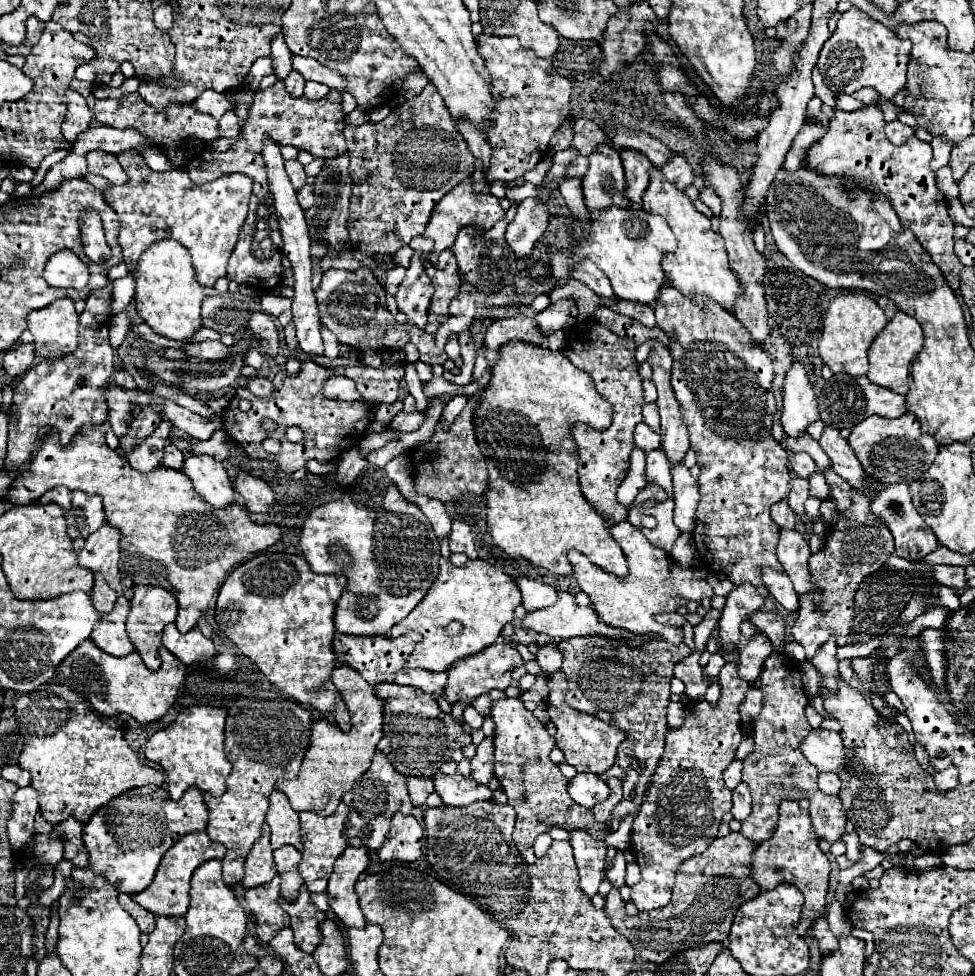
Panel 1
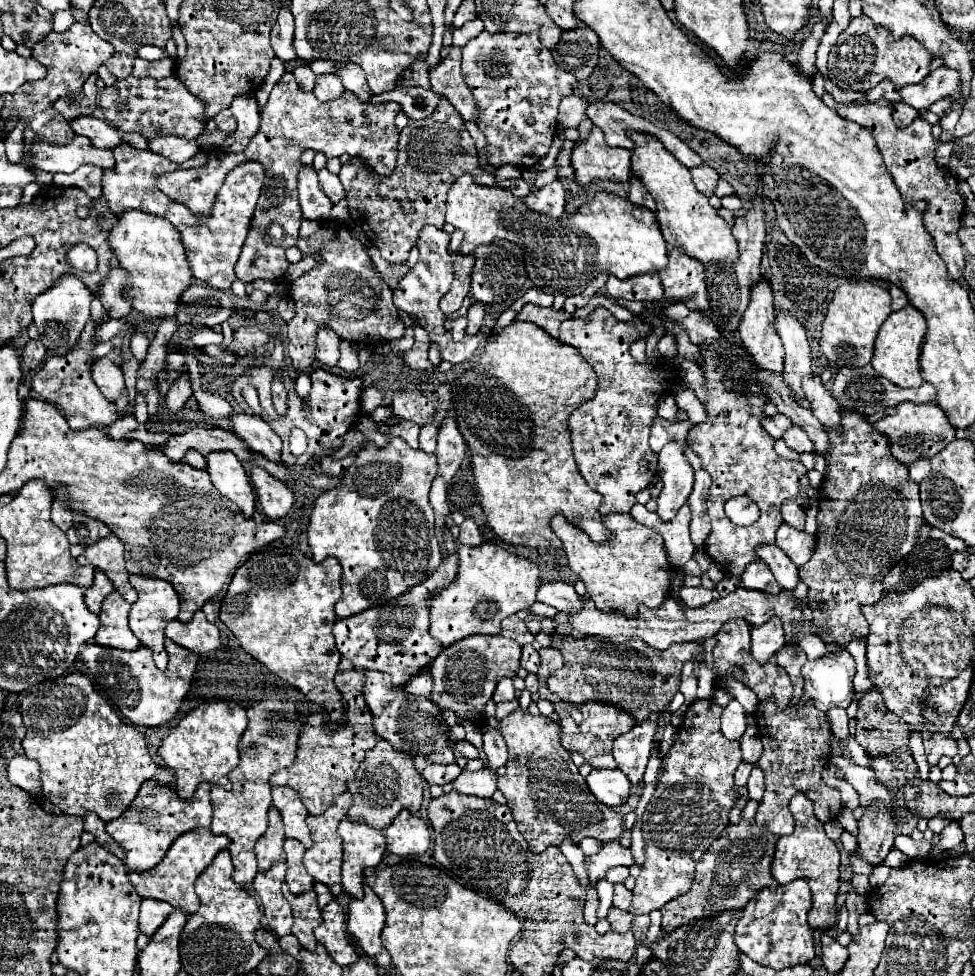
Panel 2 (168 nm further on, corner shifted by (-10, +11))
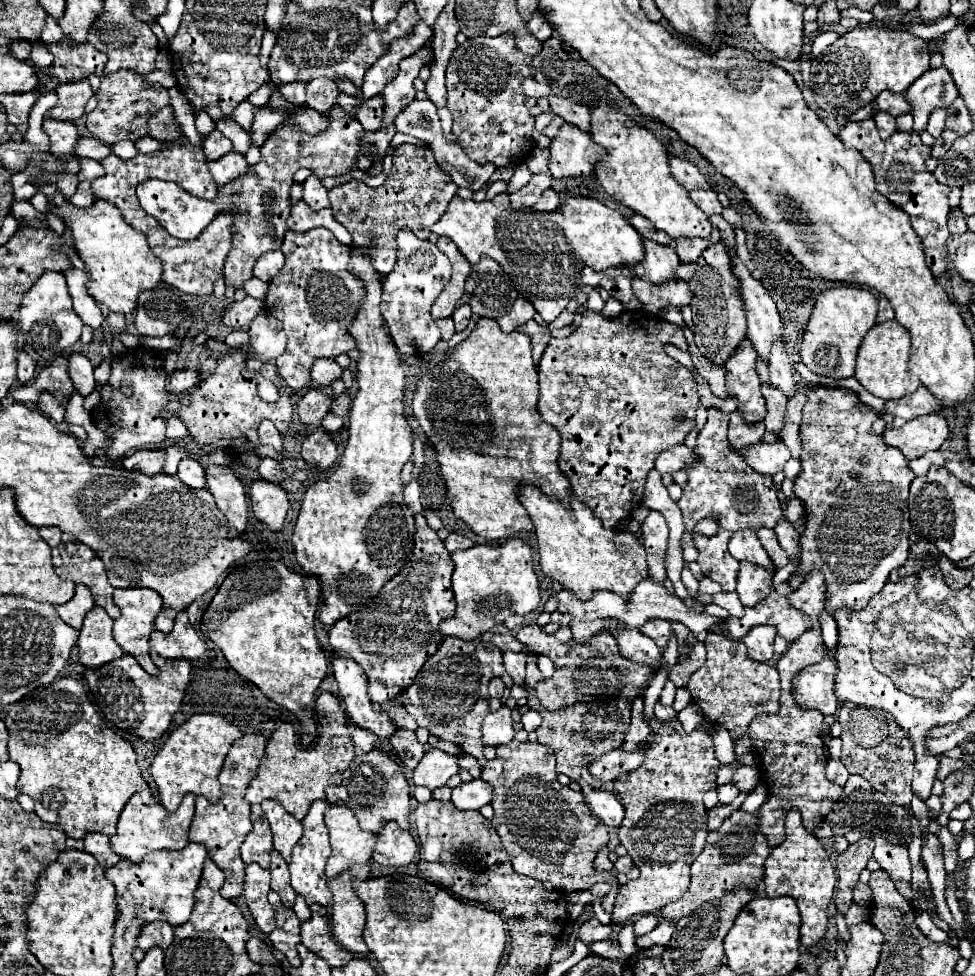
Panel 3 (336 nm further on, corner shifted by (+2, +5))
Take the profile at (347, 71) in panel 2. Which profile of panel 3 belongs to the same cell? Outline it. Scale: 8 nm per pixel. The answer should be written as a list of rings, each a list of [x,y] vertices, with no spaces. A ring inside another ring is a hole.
[[[372,97],[368,101],[364,101],[364,105],[360,105],[360,109],[356,109],[356,119],[362,123],[362,127],[366,131],[376,131],[382,125],[382,107],[384,101],[382,97]]]

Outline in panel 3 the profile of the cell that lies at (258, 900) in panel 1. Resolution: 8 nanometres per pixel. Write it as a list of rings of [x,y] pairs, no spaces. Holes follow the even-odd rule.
[[[248,865],[244,877],[244,899],[250,913],[256,919],[256,925],[264,935],[276,929],[276,915],[272,905],[268,903],[270,891],[270,871],[262,869],[260,865]]]

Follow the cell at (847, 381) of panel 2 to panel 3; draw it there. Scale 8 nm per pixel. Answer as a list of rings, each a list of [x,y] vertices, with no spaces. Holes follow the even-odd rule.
[[[918,387],[912,395],[900,397],[900,399],[890,399],[884,405],[884,413],[890,417],[890,425],[892,427],[900,427],[906,421],[920,417],[920,415],[928,415],[928,413],[936,413],[940,407],[934,399],[934,395],[926,389],[926,387]]]

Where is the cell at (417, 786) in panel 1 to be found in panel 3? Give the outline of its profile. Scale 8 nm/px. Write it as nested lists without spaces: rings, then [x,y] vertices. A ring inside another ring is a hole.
[[[430,749],[418,763],[418,767],[412,773],[414,785],[422,785],[428,789],[438,789],[444,787],[446,781],[458,773],[458,759],[452,755],[446,755],[440,749]]]

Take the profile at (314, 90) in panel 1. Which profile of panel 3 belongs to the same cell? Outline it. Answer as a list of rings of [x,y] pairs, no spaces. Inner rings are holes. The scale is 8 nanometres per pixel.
[[[318,77],[306,83],[306,105],[314,111],[326,113],[336,105],[340,89],[328,77]]]

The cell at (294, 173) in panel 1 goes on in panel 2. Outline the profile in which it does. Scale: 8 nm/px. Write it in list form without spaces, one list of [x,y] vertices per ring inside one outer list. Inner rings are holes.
[[[302,167],[300,169],[298,201],[300,201],[300,209],[302,209],[304,219],[324,221],[324,219],[330,217],[330,209],[332,209],[334,203],[320,189],[316,171],[312,167]]]

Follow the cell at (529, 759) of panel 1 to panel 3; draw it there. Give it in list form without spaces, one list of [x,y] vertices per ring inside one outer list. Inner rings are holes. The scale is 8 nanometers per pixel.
[[[510,741],[496,747],[496,759],[482,769],[482,779],[494,787],[494,827],[510,855],[516,873],[550,881],[554,889],[584,891],[598,881],[616,883],[614,875],[598,873],[592,867],[596,853],[608,845],[608,827],[592,815],[582,793],[558,781],[552,749],[540,743]]]

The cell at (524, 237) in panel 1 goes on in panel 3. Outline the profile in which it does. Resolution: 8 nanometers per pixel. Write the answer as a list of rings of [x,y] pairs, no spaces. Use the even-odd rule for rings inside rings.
[[[546,189],[544,193],[542,193],[542,197],[538,199],[538,203],[532,207],[532,209],[536,209],[536,211],[552,211],[552,209],[556,209],[560,203],[558,203],[558,193],[554,191],[554,189]]]

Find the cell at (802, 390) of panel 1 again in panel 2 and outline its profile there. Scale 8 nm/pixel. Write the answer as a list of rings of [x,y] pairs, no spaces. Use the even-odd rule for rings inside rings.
[[[774,309],[776,333],[784,345],[784,383],[792,389],[792,397],[804,397],[800,387],[800,379],[804,375],[812,375],[810,367],[810,345],[804,333],[804,327],[792,313],[784,313]]]

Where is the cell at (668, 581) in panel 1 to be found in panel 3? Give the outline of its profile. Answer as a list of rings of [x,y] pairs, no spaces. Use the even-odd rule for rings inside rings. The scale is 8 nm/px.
[[[522,487],[518,495],[536,527],[542,571],[574,597],[588,599],[596,591],[612,591],[628,601],[632,589],[648,577],[644,545],[638,541],[636,533],[604,529],[600,519],[596,519],[576,497],[572,497],[572,511],[568,513],[560,501],[552,501],[552,497],[540,493],[540,489]]]

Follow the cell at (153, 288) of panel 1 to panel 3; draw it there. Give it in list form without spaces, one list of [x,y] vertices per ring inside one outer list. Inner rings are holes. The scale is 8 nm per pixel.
[[[96,201],[90,209],[78,209],[72,203],[66,203],[64,207],[54,207],[54,203],[50,203],[48,209],[58,213],[64,219],[66,227],[72,229],[78,257],[88,267],[88,293],[104,309],[130,315],[138,307],[138,295],[160,285],[160,257],[152,253],[148,237],[144,237],[144,233],[136,233],[136,229],[132,229],[124,221],[124,217],[120,217],[120,211],[112,203]]]

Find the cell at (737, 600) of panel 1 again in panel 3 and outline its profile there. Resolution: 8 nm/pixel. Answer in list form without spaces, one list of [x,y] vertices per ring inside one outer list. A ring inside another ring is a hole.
[[[742,561],[740,573],[738,573],[738,587],[736,587],[742,605],[752,607],[752,605],[764,601],[770,593],[770,581],[772,581],[770,571],[762,569],[754,563]]]

